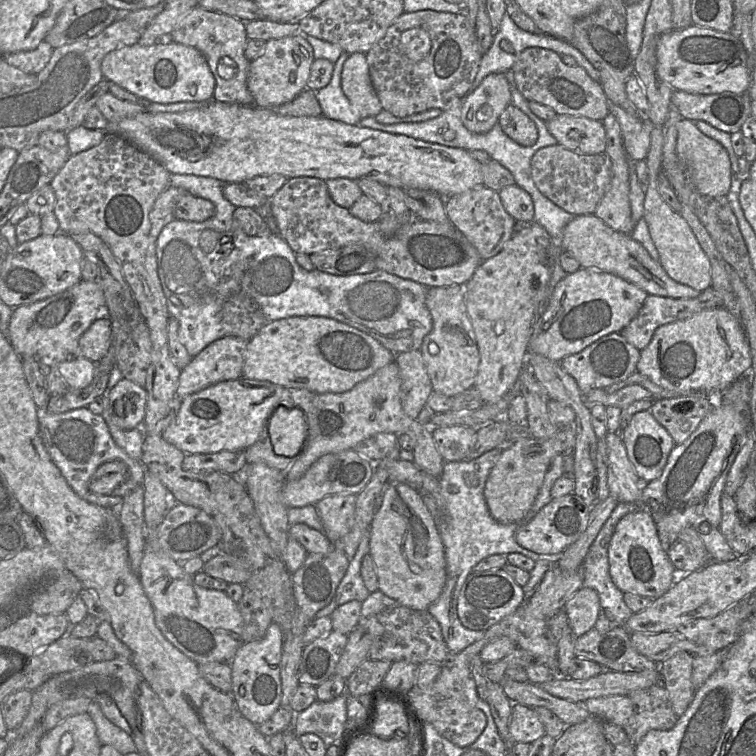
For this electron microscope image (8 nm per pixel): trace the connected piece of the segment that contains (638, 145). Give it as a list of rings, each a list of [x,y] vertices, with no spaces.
[[[609,103],[609,112],[620,125],[624,149],[631,162],[645,160],[650,148],[651,125],[614,104]]]

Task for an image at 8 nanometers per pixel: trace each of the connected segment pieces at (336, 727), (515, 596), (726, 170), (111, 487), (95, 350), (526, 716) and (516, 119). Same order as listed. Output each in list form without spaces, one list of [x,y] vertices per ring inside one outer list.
[[[344,692],[332,701],[316,699],[308,708],[296,713],[295,735],[316,734],[327,747],[340,746],[352,727],[346,727],[347,696]]]
[[[502,568],[471,573],[464,582],[457,600],[457,614],[470,630],[486,631],[512,614],[526,599],[522,587]]]
[[[682,118],[677,130],[676,153],[695,188],[712,197],[726,196],[732,182],[731,161],[726,149],[718,141],[703,134],[691,120]]]
[[[121,461],[102,464],[89,480],[89,490],[100,496],[109,496],[129,477],[128,467]]]
[[[100,312],[97,319],[79,339],[73,357],[99,362],[106,356],[111,345],[111,321]]]
[[[518,703],[512,704],[509,733],[512,743],[528,744],[546,734],[534,708]]]
[[[511,103],[499,116],[498,124],[509,138],[524,147],[533,146],[538,139],[535,123]]]

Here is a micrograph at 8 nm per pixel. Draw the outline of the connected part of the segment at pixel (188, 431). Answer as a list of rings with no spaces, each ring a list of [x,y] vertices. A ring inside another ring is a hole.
[[[242,377],[220,382],[184,398],[163,439],[185,454],[246,450],[258,440],[274,410],[289,402],[290,390],[268,381]]]

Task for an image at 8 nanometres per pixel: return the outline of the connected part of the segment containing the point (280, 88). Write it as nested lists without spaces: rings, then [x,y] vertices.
[[[301,33],[266,41],[264,52],[252,60],[247,88],[258,107],[276,107],[290,102],[305,88],[314,61],[313,49]]]

